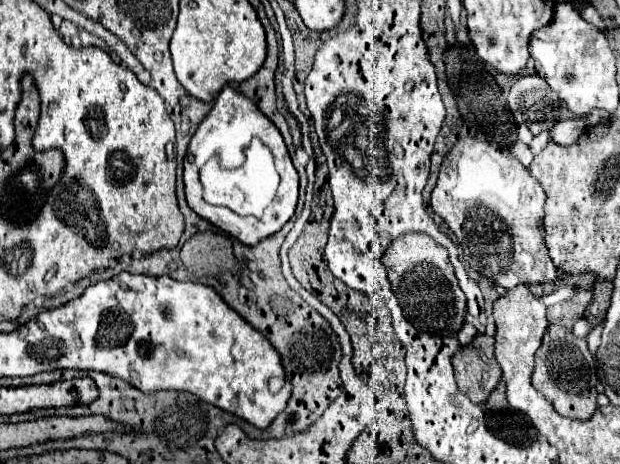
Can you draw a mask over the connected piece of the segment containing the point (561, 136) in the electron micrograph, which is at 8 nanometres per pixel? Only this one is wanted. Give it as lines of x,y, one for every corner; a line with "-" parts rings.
581,117
558,121
549,130
549,136
552,141
559,143
559,145
571,145
577,141
585,128
585,121

